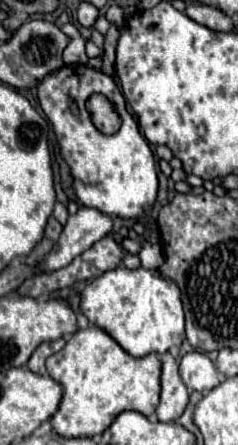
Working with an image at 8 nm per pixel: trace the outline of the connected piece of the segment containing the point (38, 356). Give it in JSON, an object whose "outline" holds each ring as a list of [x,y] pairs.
{"outline":[[[43,342],[35,352],[33,352],[33,356],[29,358],[29,362],[27,362],[27,366],[33,370],[33,372],[37,372],[37,374],[41,374],[41,376],[45,376],[47,374],[47,368],[45,368],[45,360],[49,358],[53,354],[53,350],[51,350],[51,344],[49,342]]]}

